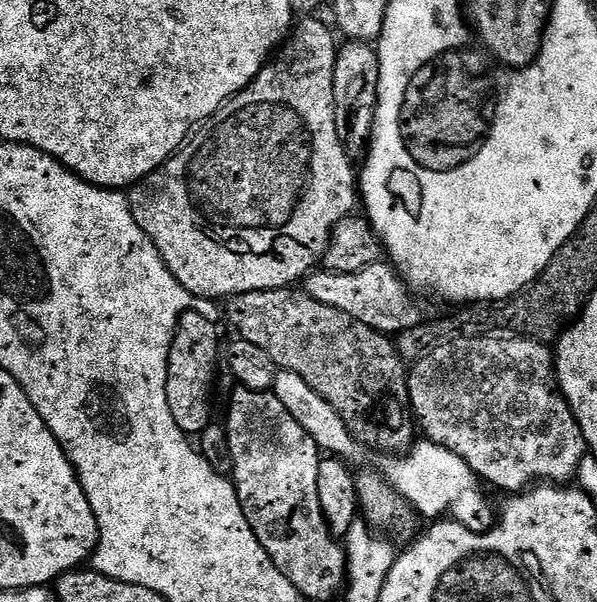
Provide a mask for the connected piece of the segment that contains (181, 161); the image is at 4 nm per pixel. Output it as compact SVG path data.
M308 16L297 21L290 37L279 47L278 53L265 65L254 81L245 90L235 94L229 102L225 102L219 112L203 123L188 141L153 174L148 174L127 191L128 207L134 220L138 220L138 228L142 228L146 236L150 236L154 248L158 248L168 271L175 276L178 284L182 284L182 288L188 290L193 299L227 300L236 294L249 294L259 290L282 290L299 283L323 259L333 228L341 220L349 217L355 211L352 210L355 206L357 209L358 174L353 162L348 159L342 148L334 112L334 64L338 49L337 35L331 25L328 27L326 23L319 22L318 19L319 17L316 16Z

